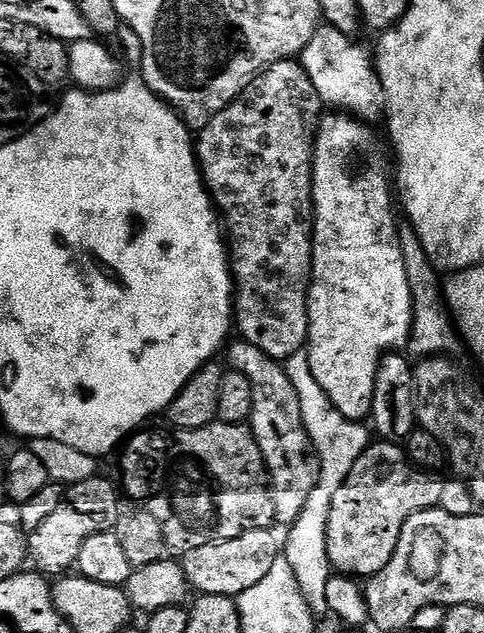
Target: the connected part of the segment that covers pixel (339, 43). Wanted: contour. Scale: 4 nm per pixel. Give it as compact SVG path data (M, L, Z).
M319 24L308 47L302 49L300 63L308 79L312 79L312 87L316 87L323 106L334 111L345 111L367 123L374 123L381 113L383 116L387 112L386 92L378 77L376 61L371 50L369 53L354 40L351 34L336 31L336 27Z

